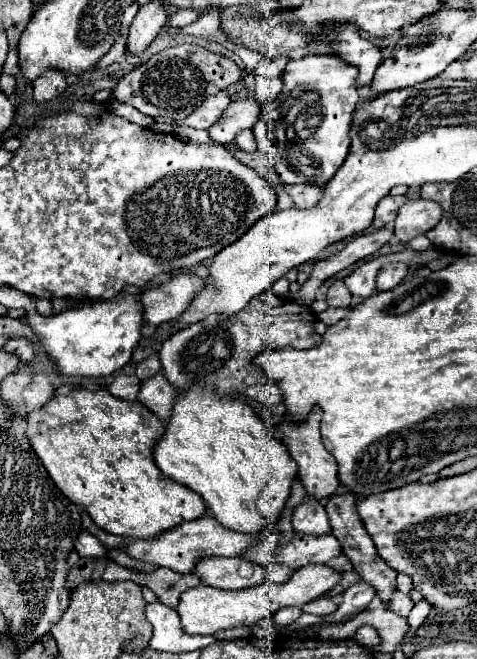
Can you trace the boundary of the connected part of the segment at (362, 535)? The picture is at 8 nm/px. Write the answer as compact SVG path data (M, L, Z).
M342 492L342 494L334 494L326 500L326 514L332 526L332 534L340 540L344 554L348 556L348 560L352 562L354 570L360 574L360 578L364 582L368 582L370 586L374 586L374 590L378 592L378 598L382 602L388 602L392 592L396 590L396 570L392 570L376 552L376 546L372 542L372 538L368 536L368 532L364 530L364 524L360 522L358 514L356 514L356 500L358 496L352 492Z

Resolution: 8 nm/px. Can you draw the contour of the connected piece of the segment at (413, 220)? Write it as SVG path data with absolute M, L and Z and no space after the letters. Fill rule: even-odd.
M424 198L406 202L400 208L398 218L394 222L394 234L400 242L406 244L414 236L432 230L440 222L440 218L442 218L442 208L438 202L424 200Z

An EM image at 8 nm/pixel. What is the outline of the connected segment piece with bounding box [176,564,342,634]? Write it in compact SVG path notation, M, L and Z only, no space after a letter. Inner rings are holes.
M310 564L310 566L298 568L282 584L262 582L262 584L256 584L256 586L244 588L244 590L218 590L218 588L200 584L182 594L176 612L180 614L182 628L188 634L214 634L214 632L226 630L226 628L252 626L258 620L272 616L282 606L304 606L304 604L320 598L330 588L334 588L340 580L342 580L342 572L328 568L324 564Z

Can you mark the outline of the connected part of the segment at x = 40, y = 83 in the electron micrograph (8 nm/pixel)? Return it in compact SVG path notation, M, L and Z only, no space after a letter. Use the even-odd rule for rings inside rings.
M50 68L42 76L38 76L32 82L32 86L34 86L34 100L38 100L38 102L52 100L54 96L58 96L60 92L66 90L66 74L56 68Z

